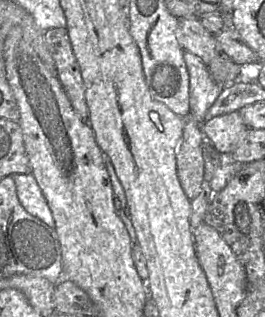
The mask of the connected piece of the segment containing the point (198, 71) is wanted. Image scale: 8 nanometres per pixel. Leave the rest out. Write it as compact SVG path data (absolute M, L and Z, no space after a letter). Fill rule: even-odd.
M184 51L184 60L189 73L190 82L190 114L201 125L205 115L218 99L223 87L211 76L207 65L195 54Z

